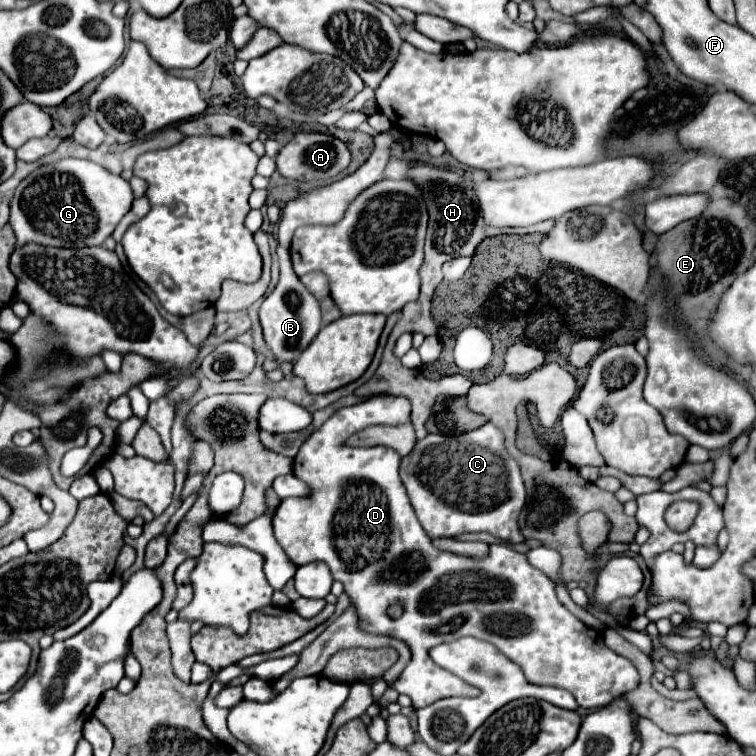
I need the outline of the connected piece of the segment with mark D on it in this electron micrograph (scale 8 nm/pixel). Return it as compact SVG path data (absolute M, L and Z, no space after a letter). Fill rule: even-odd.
M375 396L367 402L361 402L361 404L355 404L355 406L347 406L347 408L341 408L337 410L319 430L315 430L301 446L299 454L293 458L293 474L297 478L301 478L303 482L307 482L311 486L311 496L307 496L305 500L297 500L297 498L285 498L281 500L275 514L273 514L273 530L275 530L275 538L277 542L281 544L281 548L285 550L287 558L295 562L295 566L303 566L303 564L309 564L309 562L315 562L315 560L321 560L325 562L329 568L331 568L331 576L335 580L339 580L345 588L345 594L349 596L351 600L351 606L355 608L357 612L357 620L359 620L359 626L361 630L369 632L369 634L383 634L383 636L391 636L391 638L397 638L401 642L405 642L411 650L411 660L409 664L405 666L405 670L401 672L399 680L395 680L393 688L399 692L399 694L407 694L411 700L413 700L413 708L425 708L441 698L449 698L449 696L474 696L478 695L478 690L463 682L456 676L451 677L451 672L437 666L431 656L429 656L429 650L437 644L443 644L443 642L453 642L457 638L463 638L463 636L473 636L473 638L481 638L485 642L491 642L501 654L505 654L507 658L511 658L515 664L521 666L525 678L531 682L531 684L541 684L541 686L557 686L557 688L565 688L569 690L577 702L581 704L581 708L601 708L601 706L607 706L607 702L611 702L617 694L621 692L629 692L633 688L639 686L639 674L637 674L637 668L633 666L631 660L615 654L611 648L605 646L603 642L603 634L599 630L593 630L589 626L585 626L581 620L577 620L559 600L557 600L557 594L555 594L555 584L545 576L541 574L537 568L533 568L527 560L525 554L521 552L515 552L513 548L509 548L509 544L493 544L491 550L489 550L489 556L487 558L481 558L481 560L473 560L473 558L465 558L465 556L457 556L457 554L451 554L451 552L441 552L437 550L433 544L431 544L431 538L425 534L425 530L421 528L417 516L415 516L415 510L407 498L407 492L405 492L405 486L399 478L399 464L401 464L401 456L393 450L393 448L387 448L387 446L373 446L373 448L349 448L345 446L343 442L353 434L353 432L359 432L367 426L375 426L375 424L385 424L385 422L393 422L393 424L403 424L411 418L411 404L401 398L401 396ZM395 602L401 602L403 604L403 614L399 618L389 618L387 616L387 608Z

